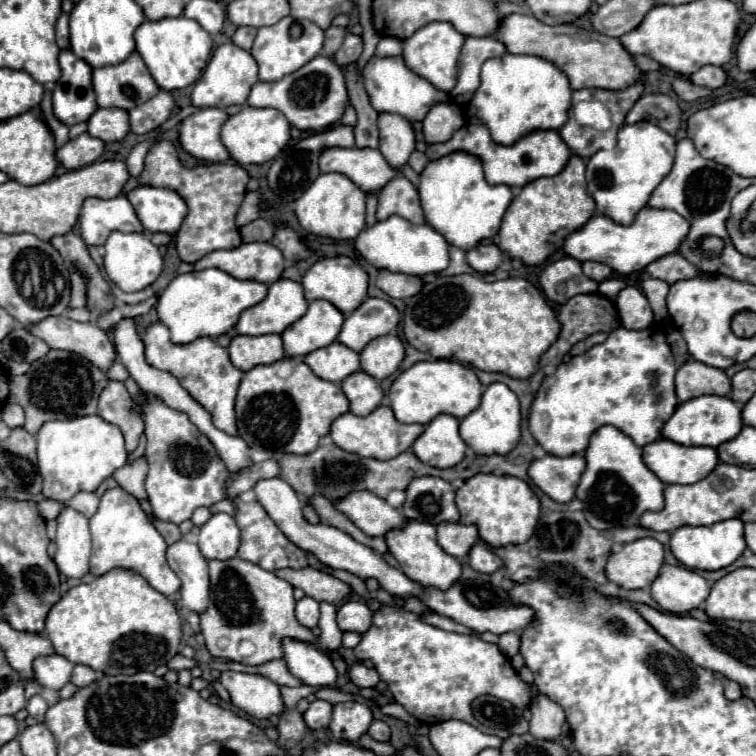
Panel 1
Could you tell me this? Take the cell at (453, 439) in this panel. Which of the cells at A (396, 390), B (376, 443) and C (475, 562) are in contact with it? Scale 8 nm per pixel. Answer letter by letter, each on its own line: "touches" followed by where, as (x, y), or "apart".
A: touches (443, 413)
B: touches (417, 437)
C: apart

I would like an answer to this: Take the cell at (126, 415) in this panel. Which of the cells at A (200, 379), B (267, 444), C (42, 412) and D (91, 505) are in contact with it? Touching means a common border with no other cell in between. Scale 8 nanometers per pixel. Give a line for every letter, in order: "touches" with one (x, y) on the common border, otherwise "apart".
A: apart
B: apart
C: touches (99, 397)
D: apart

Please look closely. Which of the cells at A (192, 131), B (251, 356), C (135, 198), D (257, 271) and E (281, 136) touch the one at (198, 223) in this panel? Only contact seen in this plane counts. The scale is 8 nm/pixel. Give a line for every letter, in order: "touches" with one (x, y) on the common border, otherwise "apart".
A: touches (217, 162)
B: apart
C: touches (177, 194)
D: touches (216, 249)
E: touches (238, 163)

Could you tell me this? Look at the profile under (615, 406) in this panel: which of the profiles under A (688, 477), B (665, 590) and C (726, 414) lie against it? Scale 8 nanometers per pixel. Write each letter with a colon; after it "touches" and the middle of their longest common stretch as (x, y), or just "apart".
A: touches (650, 440)
B: apart
C: touches (666, 418)

